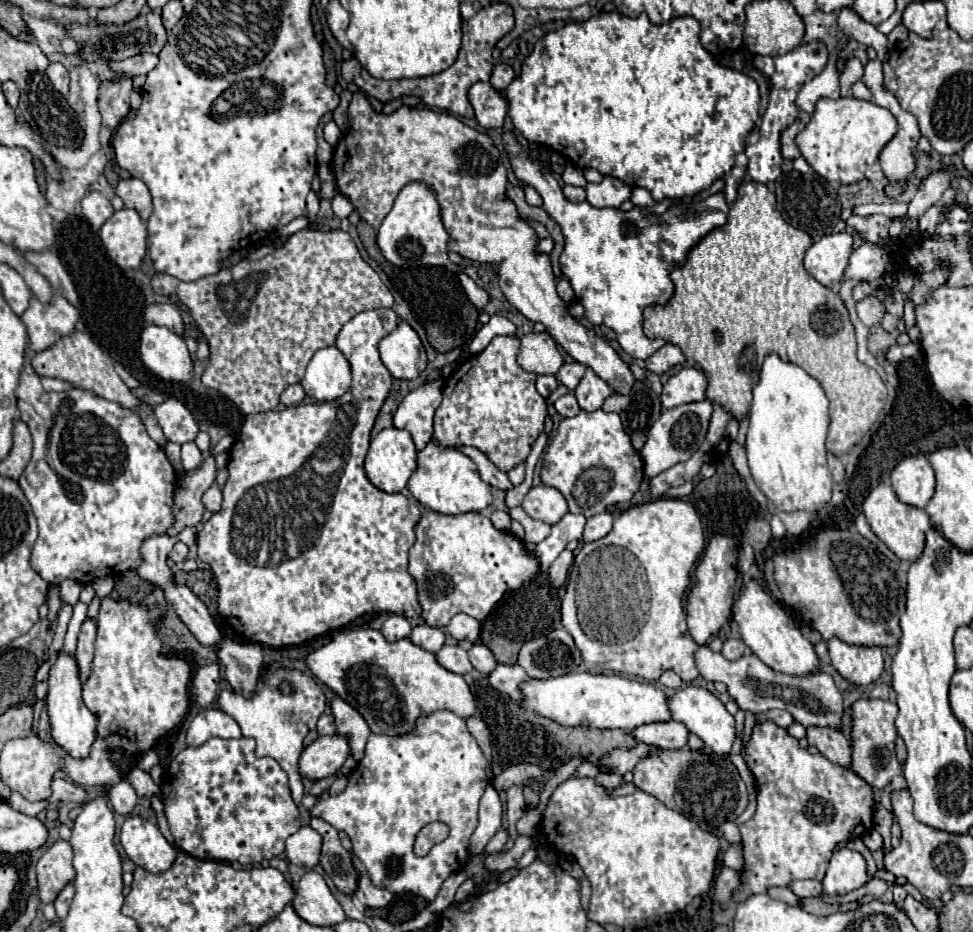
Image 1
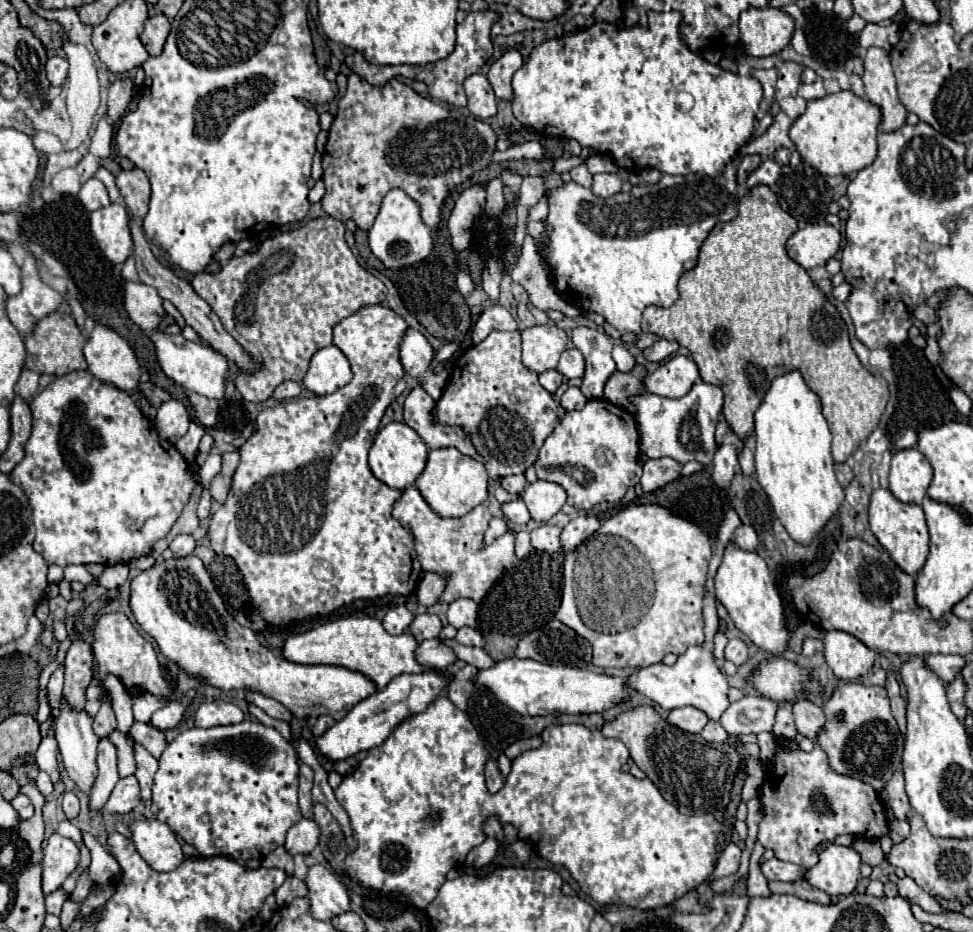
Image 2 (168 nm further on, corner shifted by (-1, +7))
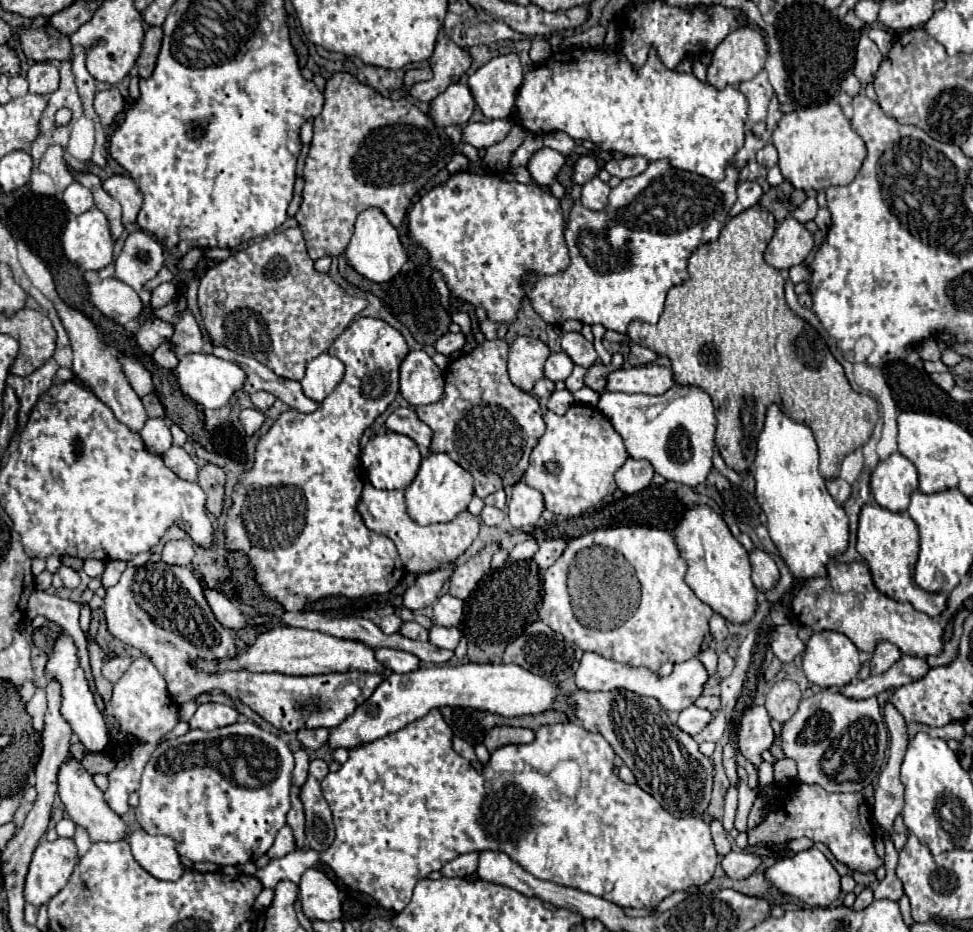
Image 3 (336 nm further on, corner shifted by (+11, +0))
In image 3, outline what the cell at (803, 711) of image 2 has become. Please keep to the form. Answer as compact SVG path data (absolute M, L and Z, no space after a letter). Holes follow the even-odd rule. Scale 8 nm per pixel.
M779 680L771 686L765 698L765 708L773 720L783 724L783 720L789 720L797 712L799 700L801 700L799 686L791 680Z

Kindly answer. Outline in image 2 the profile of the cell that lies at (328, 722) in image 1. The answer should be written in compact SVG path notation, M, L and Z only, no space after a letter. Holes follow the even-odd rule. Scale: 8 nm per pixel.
M321 715L321 717L317 717L317 721L315 721L315 725L313 725L313 729L311 729L311 733L313 733L313 737L319 737L319 735L323 735L331 725L335 725L335 719L331 717L331 715Z

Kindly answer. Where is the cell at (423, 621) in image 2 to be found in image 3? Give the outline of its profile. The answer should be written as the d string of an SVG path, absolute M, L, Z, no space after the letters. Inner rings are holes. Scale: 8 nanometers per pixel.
M403 622L403 626L401 626L401 630L399 630L403 636L407 636L407 638L411 638L411 640L421 640L421 642L425 642L427 640L427 630L423 628L423 626L419 626L417 622Z

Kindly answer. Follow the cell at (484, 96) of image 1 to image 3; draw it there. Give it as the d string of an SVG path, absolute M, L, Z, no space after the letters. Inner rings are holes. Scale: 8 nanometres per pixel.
M451 84L429 104L427 116L435 126L465 126L475 110L475 100L465 84Z

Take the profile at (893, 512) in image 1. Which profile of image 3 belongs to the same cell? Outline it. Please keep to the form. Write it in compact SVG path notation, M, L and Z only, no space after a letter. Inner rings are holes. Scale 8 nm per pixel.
M867 504L859 516L859 532L857 532L857 552L865 558L873 584L885 596L897 602L909 602L915 610L929 614L931 618L939 618L947 604L947 594L925 592L915 584L913 572L919 556L919 530L917 524L907 514L889 512L877 504Z

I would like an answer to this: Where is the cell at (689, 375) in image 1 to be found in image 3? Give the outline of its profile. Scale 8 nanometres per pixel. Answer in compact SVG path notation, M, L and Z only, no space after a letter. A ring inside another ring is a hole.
M633 366L633 368L619 368L607 376L607 390L625 392L625 394L663 394L671 388L673 376L671 370L665 366Z

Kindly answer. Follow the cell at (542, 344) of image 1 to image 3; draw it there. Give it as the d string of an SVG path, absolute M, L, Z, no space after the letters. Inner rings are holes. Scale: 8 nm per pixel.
M517 336L517 340L509 348L509 376L511 382L531 392L535 382L543 378L543 364L549 356L549 348L545 342L529 336Z

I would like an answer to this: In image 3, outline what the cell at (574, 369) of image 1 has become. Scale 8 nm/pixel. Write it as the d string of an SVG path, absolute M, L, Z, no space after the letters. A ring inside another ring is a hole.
M559 352L559 354L551 354L545 362L545 376L553 382L557 380L565 380L573 370L573 362L571 358L565 354L565 352Z

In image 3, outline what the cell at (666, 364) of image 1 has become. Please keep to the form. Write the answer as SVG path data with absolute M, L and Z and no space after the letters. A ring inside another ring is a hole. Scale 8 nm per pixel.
M631 344L631 352L629 352L629 364L631 366L643 366L643 364L649 364L657 358L657 354L645 346L639 346L639 344Z

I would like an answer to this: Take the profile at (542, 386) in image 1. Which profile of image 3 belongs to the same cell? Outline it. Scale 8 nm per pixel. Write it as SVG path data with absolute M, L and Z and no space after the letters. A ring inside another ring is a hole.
M543 378L543 380L539 380L539 382L535 384L533 394L539 396L539 398L549 398L553 390L555 390L555 384L553 384L549 378Z

